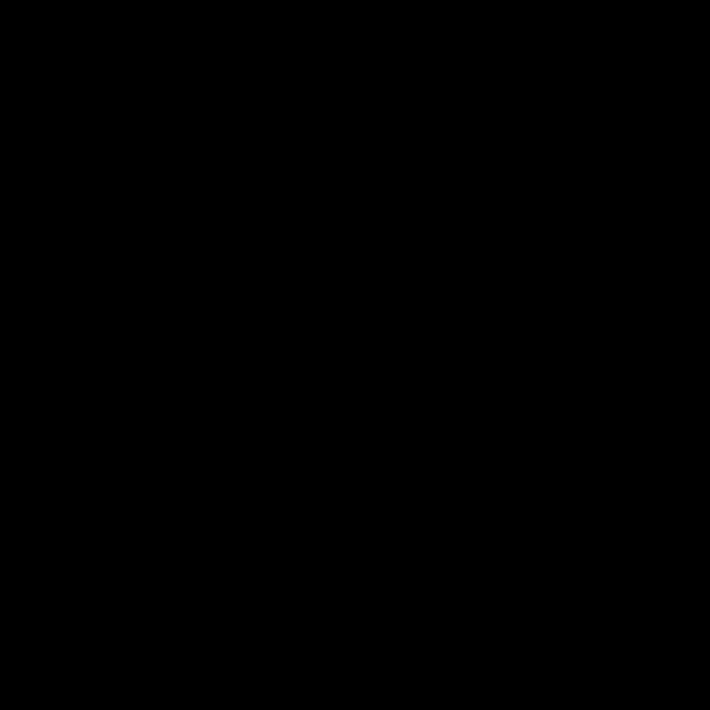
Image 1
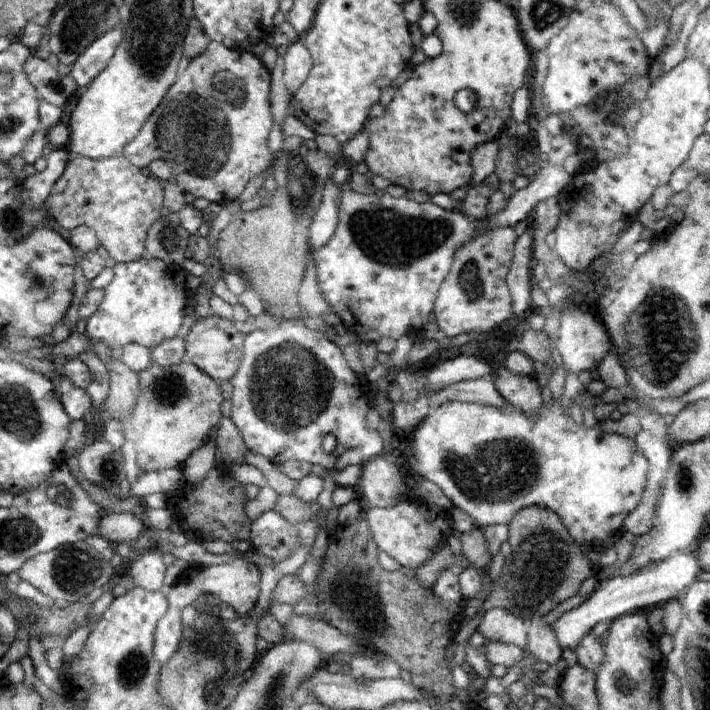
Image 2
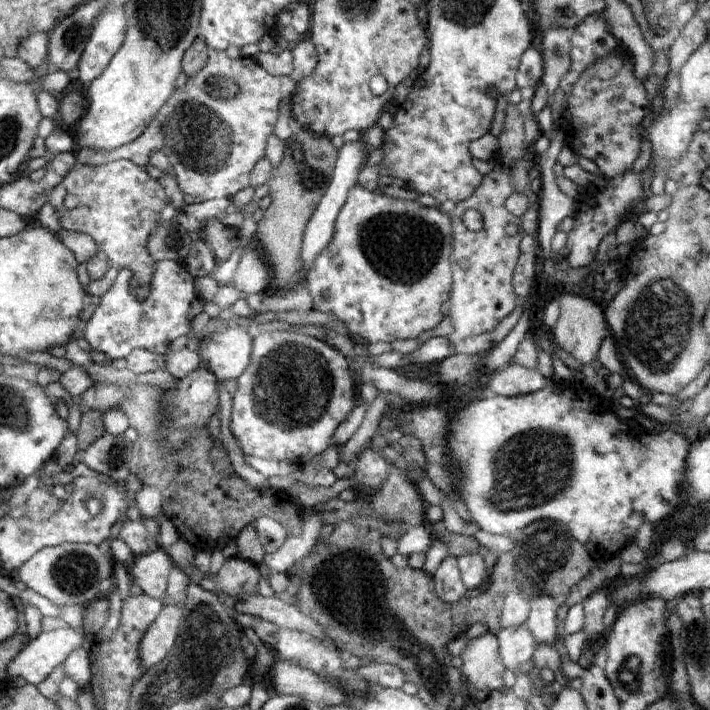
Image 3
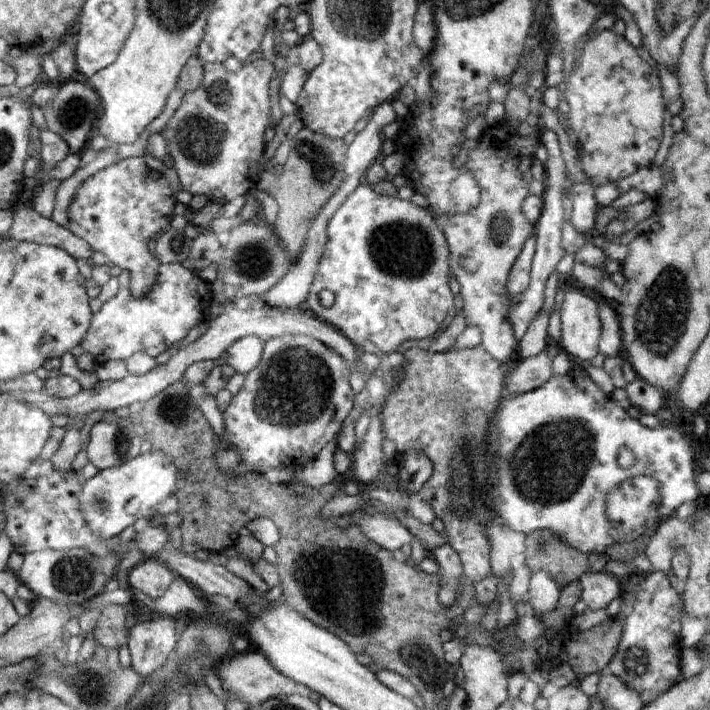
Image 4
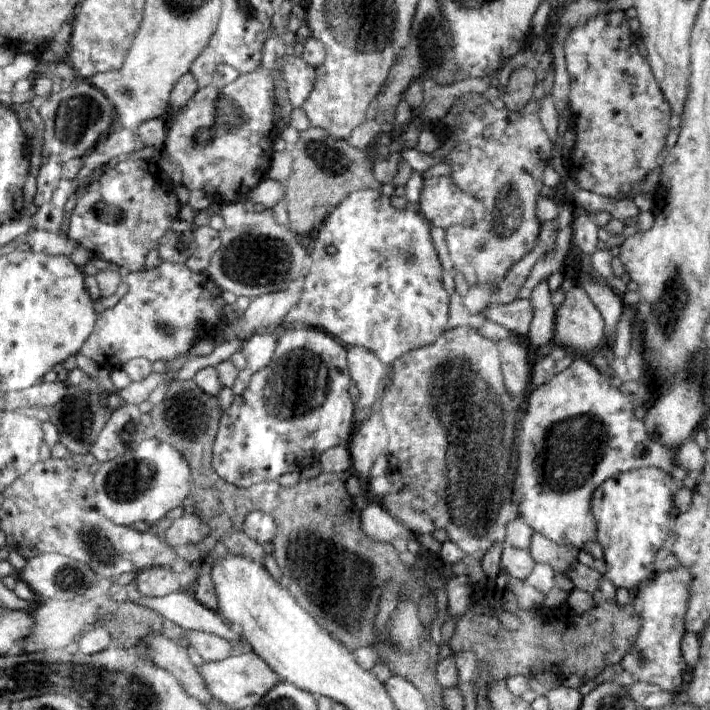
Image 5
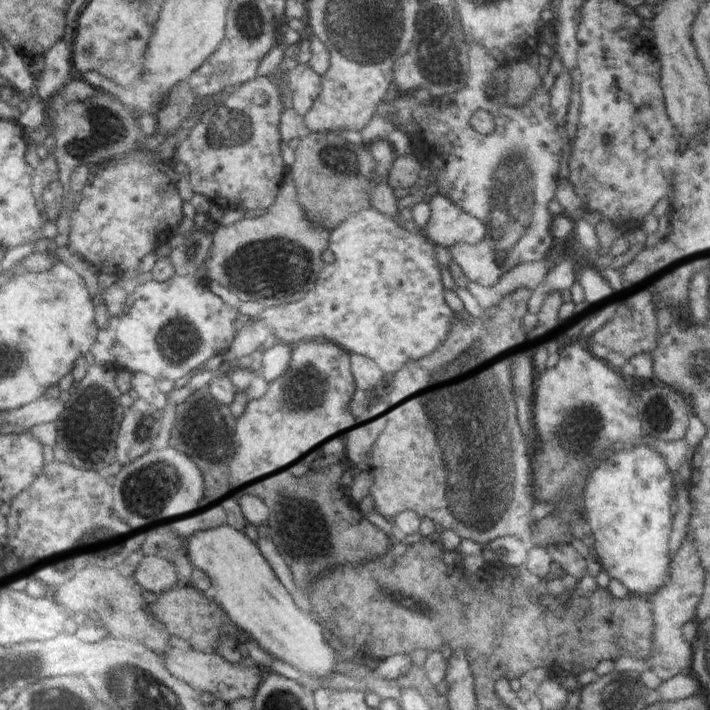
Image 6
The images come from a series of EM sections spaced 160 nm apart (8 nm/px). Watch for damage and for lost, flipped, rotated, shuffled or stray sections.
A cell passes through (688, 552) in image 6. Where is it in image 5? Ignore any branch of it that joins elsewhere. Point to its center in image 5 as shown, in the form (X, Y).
(656, 659)

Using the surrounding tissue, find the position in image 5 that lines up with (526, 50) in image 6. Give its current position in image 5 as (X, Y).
(523, 44)

